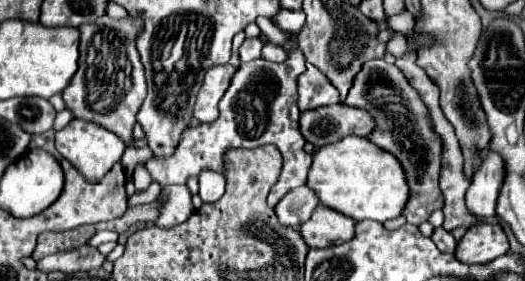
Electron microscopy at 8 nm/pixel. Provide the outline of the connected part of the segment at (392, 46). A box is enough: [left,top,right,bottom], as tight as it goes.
[382,17,407,59]

